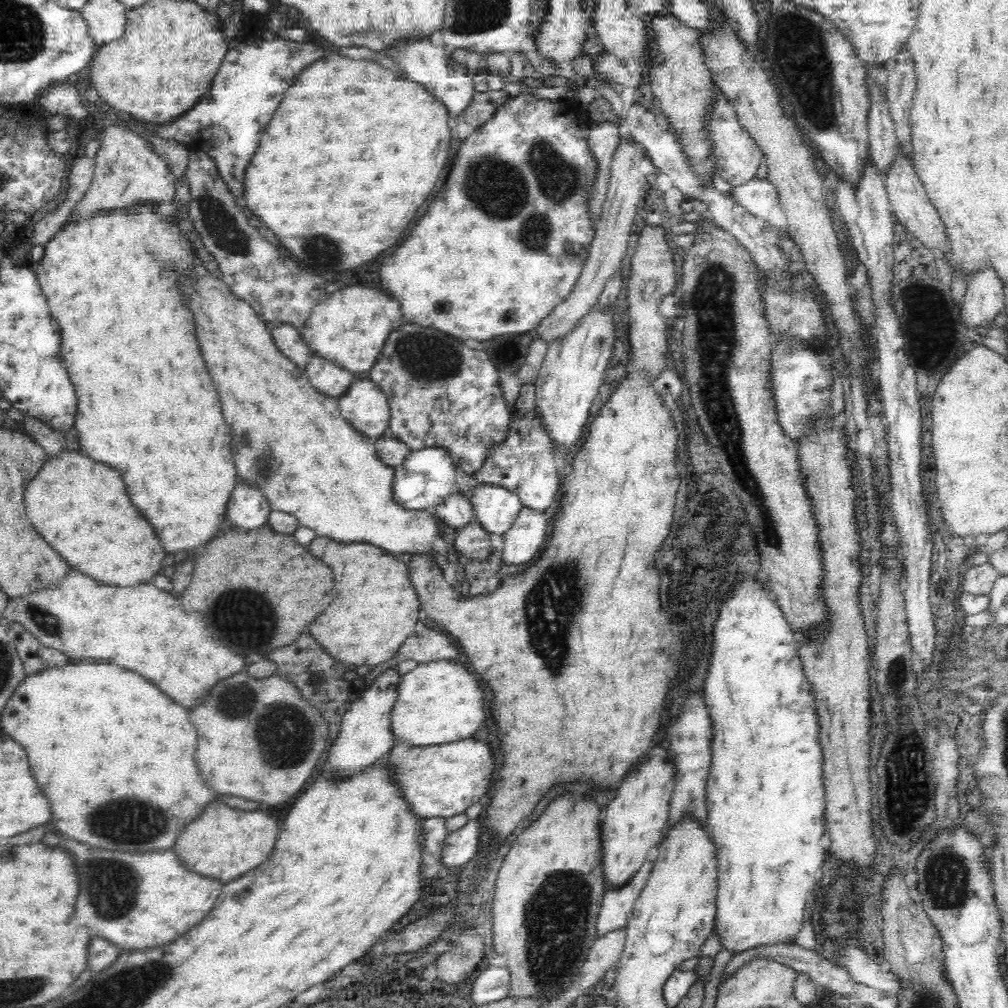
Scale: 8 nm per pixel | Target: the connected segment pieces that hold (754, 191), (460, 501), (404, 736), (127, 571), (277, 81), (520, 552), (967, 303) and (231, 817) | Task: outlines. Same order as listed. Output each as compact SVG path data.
M770 179L750 180L742 188L733 188L733 198L740 205L744 205L756 218L766 218L768 212L778 206L780 195L776 185Z
M457 491L437 505L433 513L457 532L475 518L470 500Z
M430 662L420 664L400 676L389 708L393 740L411 747L432 747L470 738L484 720L480 692L460 664Z
M66 446L57 454L48 456L42 468L28 480L24 488L24 508L34 528L60 552L60 556L74 568L88 572L97 581L107 585L135 585L140 581L149 582L154 577L164 552L160 552L160 544L156 544L154 536L148 532L148 526L132 512L124 482L118 470L108 468L100 461L92 460L80 450L68 450Z
M272 38L272 42L267 44L238 44L232 42L228 56L224 58L224 64L214 80L212 92L200 100L200 108L196 108L196 112L188 112L184 118L178 118L176 122L168 124L168 126L149 126L150 129L156 129L162 137L170 137L178 141L186 141L188 148L196 151L202 151L210 155L216 161L216 166L220 175L228 181L230 191L236 194L242 192L242 174L244 168L248 164L248 160L252 158L252 152L256 150L256 144L260 140L260 136L264 134L264 128L268 126L270 118L274 116L276 108L280 106L280 100L284 96L284 90L290 88L300 76L300 70L308 68L312 62L320 60L324 56L324 50L318 48L316 44L300 44L300 42L292 41L292 44L286 44L280 38Z
M522 508L515 523L503 536L501 559L506 566L530 568L530 564L542 552L546 542L546 522L544 514Z
M982 266L982 268L976 268L974 272L965 274L965 280L966 293L961 305L964 325L971 328L977 326L985 327L986 320L994 318L1000 309L1005 308L1005 281L1000 277L998 270L994 268L994 266Z
M214 800L208 802L202 808L202 812L182 828L180 836L174 842L174 850L180 856L180 860L194 872L227 883L262 864L272 852L276 836L278 836L276 820L266 816L266 812L262 814L232 810L220 800Z

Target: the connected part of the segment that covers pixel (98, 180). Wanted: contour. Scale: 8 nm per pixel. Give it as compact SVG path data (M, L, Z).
M112 126L101 130L100 143L102 146L98 150L98 156L94 158L95 171L91 185L70 209L59 230L68 230L70 226L74 228L80 222L88 222L112 210L137 210L142 206L152 206L156 209L160 204L173 204L178 199L176 197L177 176L168 168L168 163L162 160L145 140L125 128Z

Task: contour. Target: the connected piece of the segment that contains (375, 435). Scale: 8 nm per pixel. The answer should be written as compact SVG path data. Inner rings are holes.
M361 377L352 383L350 391L338 403L341 415L360 436L376 441L387 435L390 424L388 399L369 378Z

